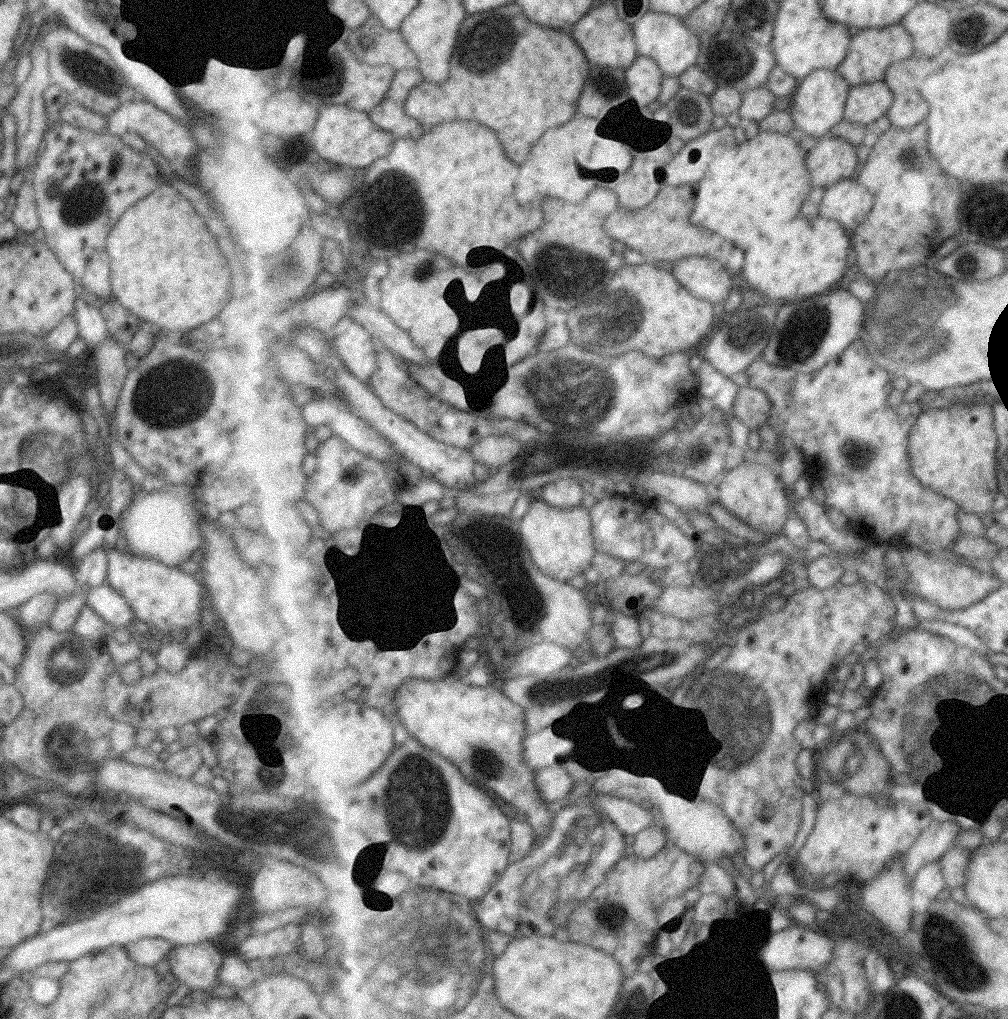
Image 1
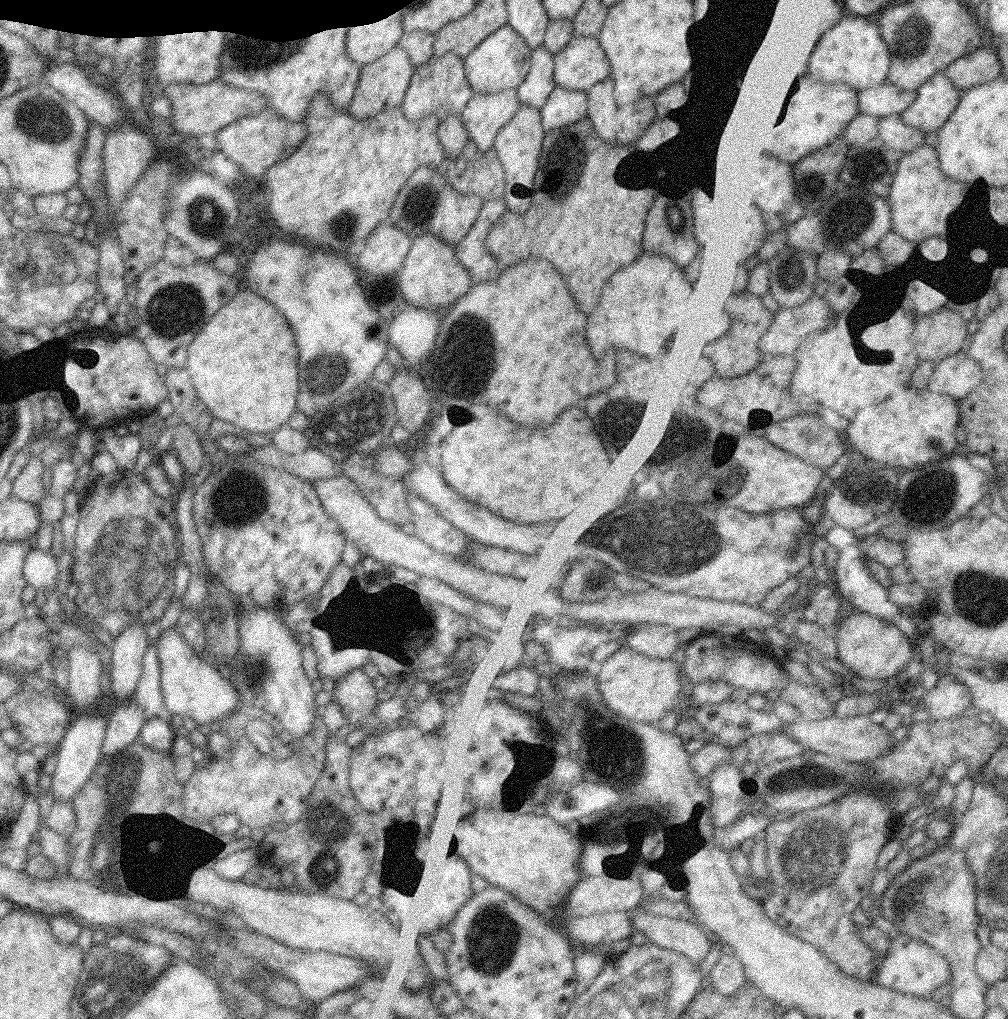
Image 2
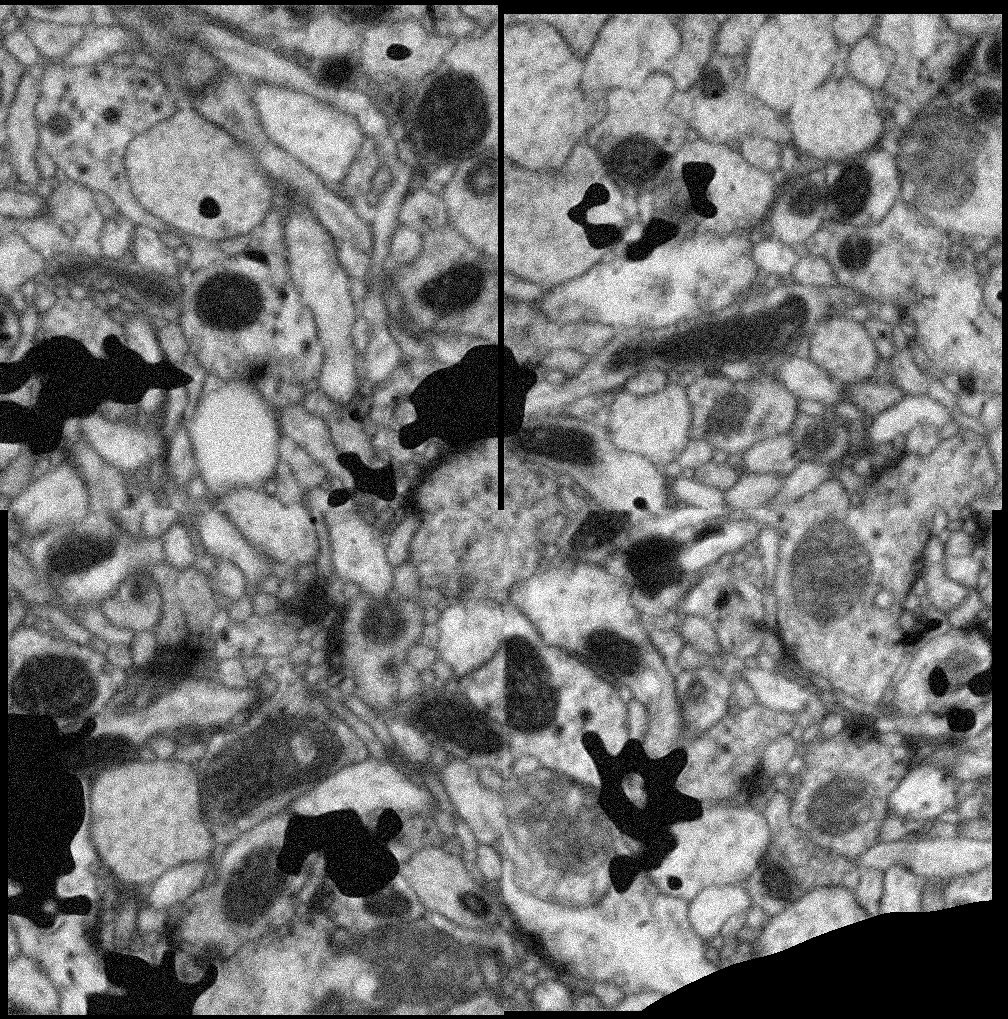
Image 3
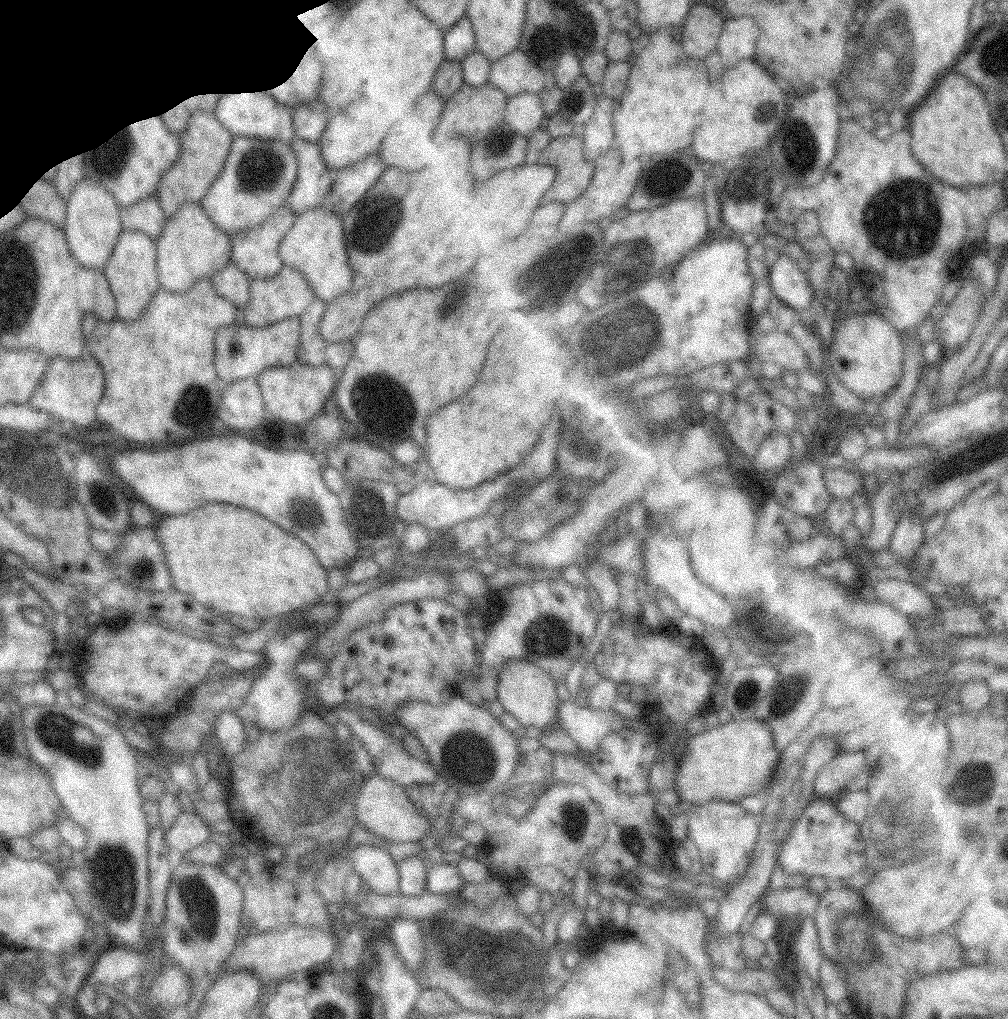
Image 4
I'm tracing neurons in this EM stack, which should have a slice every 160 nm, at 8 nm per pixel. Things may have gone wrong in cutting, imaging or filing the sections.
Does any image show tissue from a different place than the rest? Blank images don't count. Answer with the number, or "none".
none

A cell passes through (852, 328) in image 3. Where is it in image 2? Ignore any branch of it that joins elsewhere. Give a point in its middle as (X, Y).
(873, 648)

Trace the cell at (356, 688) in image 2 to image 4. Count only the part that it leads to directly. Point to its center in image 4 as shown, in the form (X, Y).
(586, 727)

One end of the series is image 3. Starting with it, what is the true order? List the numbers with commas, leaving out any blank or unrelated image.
3, 1, 2, 4

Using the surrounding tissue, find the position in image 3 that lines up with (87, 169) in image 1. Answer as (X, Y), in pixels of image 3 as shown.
(89, 99)

